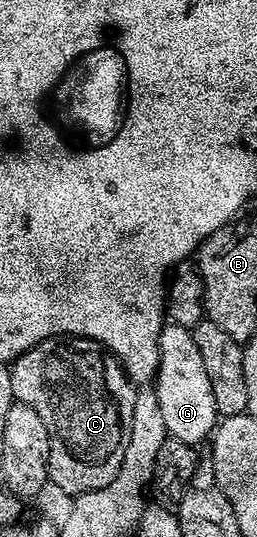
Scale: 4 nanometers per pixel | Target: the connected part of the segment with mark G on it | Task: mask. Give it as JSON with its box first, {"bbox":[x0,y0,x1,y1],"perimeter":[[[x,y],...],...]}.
{"bbox":[152,324,220,447],"perimeter":[[[173,324],[163,325],[158,347],[158,375],[154,378],[152,389],[158,397],[160,413],[164,415],[164,428],[169,437],[197,447],[198,442],[205,443],[213,435],[214,427],[220,421],[216,400],[212,396],[212,384],[208,381],[208,371],[200,357],[200,348],[196,348],[191,327]]]}

